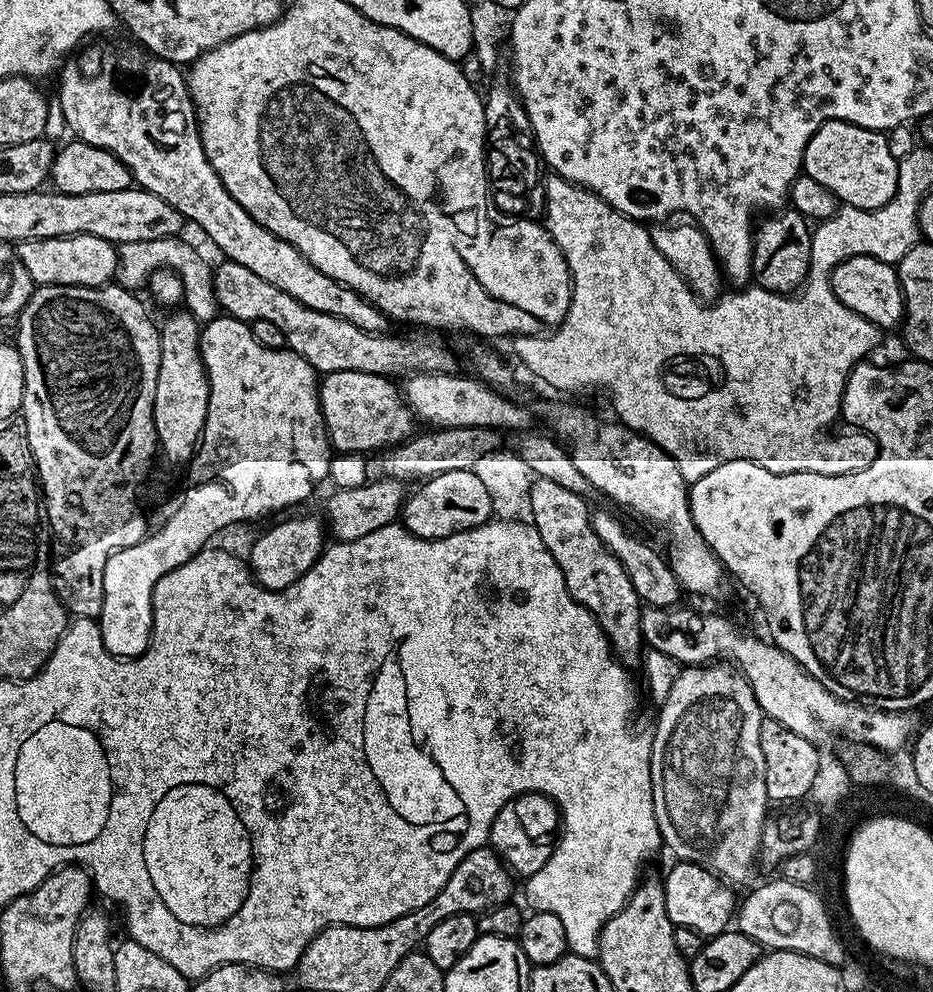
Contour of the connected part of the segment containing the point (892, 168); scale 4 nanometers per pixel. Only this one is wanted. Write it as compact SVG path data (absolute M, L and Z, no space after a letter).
M826 120L806 142L803 175L826 186L841 205L850 208L881 208L898 190L900 161L888 145L889 137L852 124L848 120Z

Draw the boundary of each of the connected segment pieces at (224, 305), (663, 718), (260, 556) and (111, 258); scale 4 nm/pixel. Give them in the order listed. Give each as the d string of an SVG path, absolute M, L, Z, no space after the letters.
M224 260L220 265L216 264L212 274L213 293L219 304L219 311L225 316L232 316L236 320L251 322L261 320L262 322L274 322L282 334L286 334L286 345L293 352L297 352L310 366L315 368L317 373L327 374L338 370L358 370L366 374L378 374L389 378L407 378L418 372L429 372L438 374L439 372L455 373L456 356L439 340L436 334L420 334L424 336L392 336L393 334L377 334L358 330L350 322L342 318L334 318L330 314L322 314L318 310L310 310L302 306L290 294L278 290L278 286L270 286L270 282L265 282L263 278L258 278L258 274L246 270L246 266L238 266L238 262Z
M713 662L703 666L684 666L677 671L674 686L670 686L670 694L659 705L660 717L656 720L656 733L651 733L652 753L650 754L650 774L652 775L652 797L654 798L654 818L660 831L660 839L665 849L676 855L677 861L685 860L691 864L710 870L729 886L753 883L752 871L758 865L760 840L764 837L764 825L769 819L770 801L766 794L766 758L762 758L762 742L760 741L760 722L762 713L754 698L748 679L733 665L727 662Z
M319 515L317 516L292 516L289 520L266 529L253 542L250 567L253 577L262 587L277 592L290 586L298 578L302 578L302 574L312 569L326 547L326 524Z
M60 236L45 240L27 240L15 245L22 266L30 274L33 285L61 284L62 286L78 286L79 288L102 288L116 275L117 245L111 244L106 238L97 236Z

